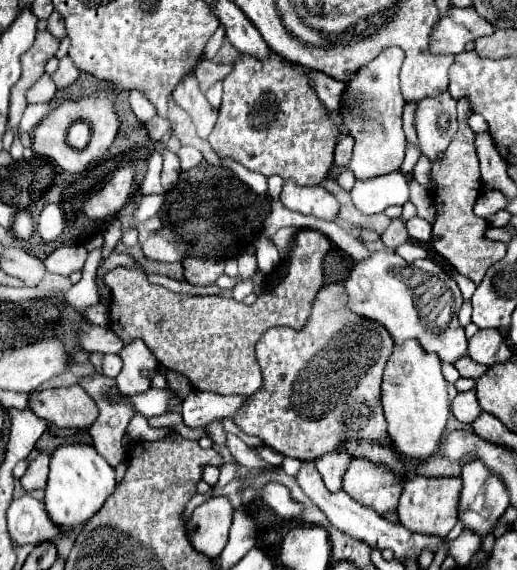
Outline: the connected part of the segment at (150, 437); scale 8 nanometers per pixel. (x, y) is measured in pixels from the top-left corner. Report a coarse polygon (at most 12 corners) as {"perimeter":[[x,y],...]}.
{"perimeter":[[134,413],[128,435],[134,441],[156,441],[172,429],[154,429],[142,413]]}

